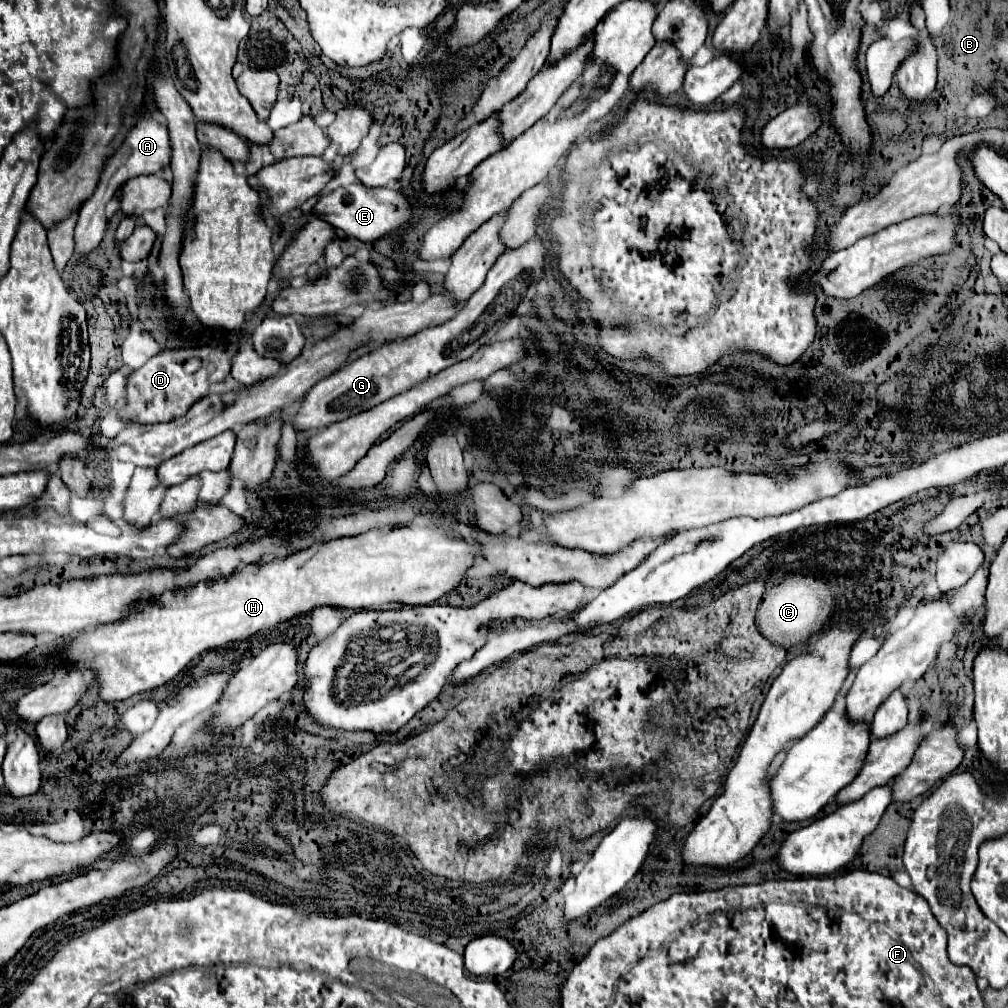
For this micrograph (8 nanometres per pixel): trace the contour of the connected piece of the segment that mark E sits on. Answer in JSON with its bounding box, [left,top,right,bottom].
[313,183,413,241]

